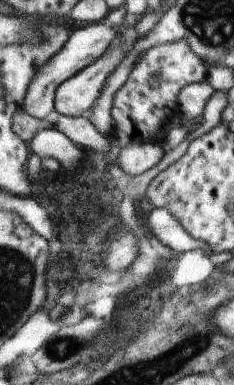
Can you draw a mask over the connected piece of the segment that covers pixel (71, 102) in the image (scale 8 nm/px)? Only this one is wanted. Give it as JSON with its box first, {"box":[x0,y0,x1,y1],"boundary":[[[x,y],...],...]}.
{"box":[55,29,139,117],"boundary":[[[130,29],[123,38],[112,42],[110,47],[104,52],[104,55],[101,55],[94,63],[85,67],[74,77],[61,83],[55,95],[55,106],[58,113],[68,117],[88,116],[94,110],[97,99],[102,95],[103,87],[106,85],[106,79],[126,59],[126,55],[134,49],[134,45],[136,45],[136,41],[139,38],[136,36],[134,29]]]}

